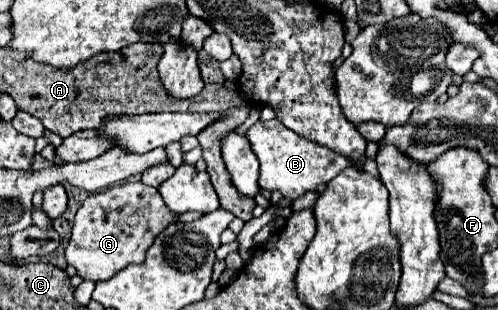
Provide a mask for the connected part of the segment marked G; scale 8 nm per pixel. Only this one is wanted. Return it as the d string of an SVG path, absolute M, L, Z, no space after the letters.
M124 182L84 200L74 218L72 238L66 248L66 260L84 280L108 280L128 264L142 264L146 250L154 238L170 224L178 222L178 214L168 210L160 192L142 182Z

